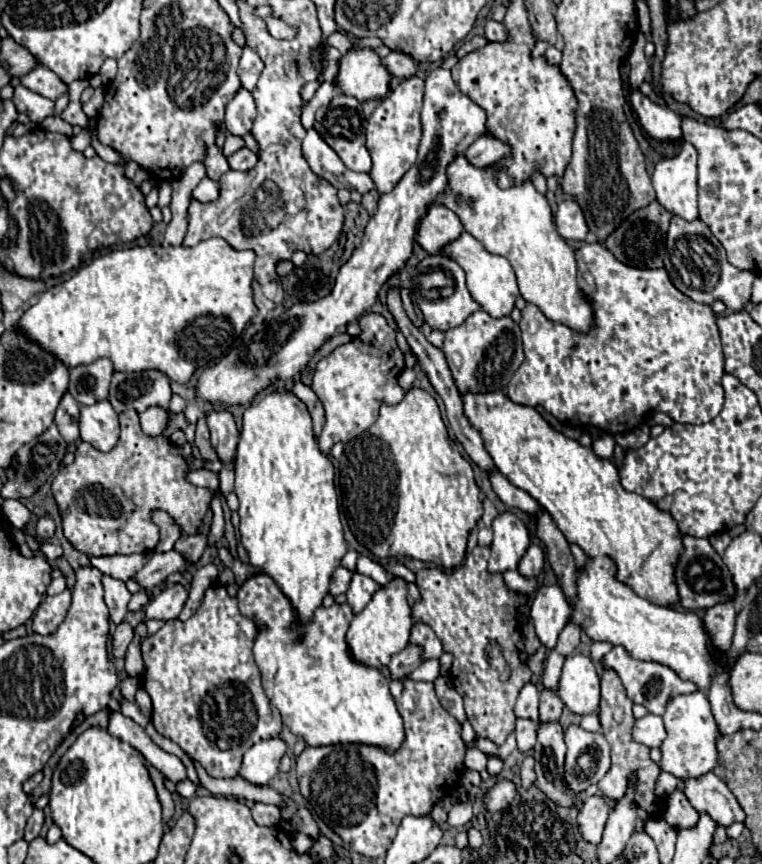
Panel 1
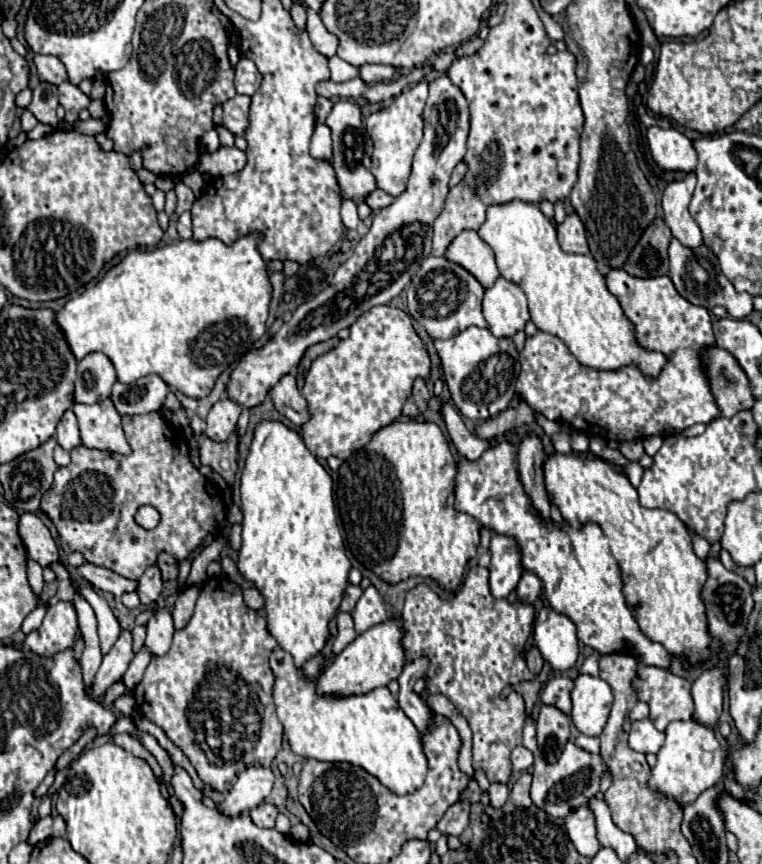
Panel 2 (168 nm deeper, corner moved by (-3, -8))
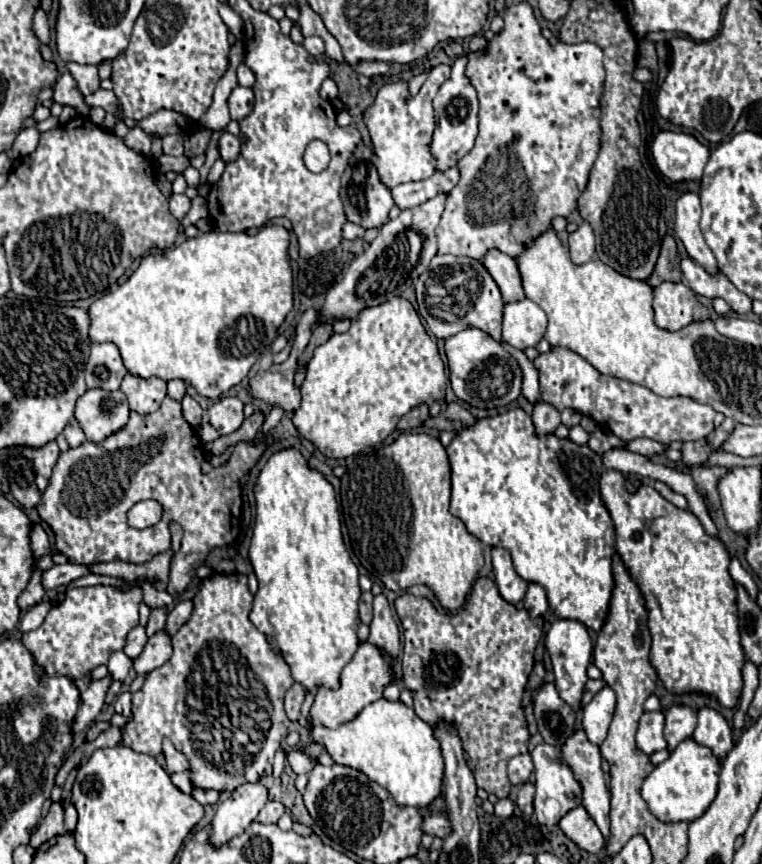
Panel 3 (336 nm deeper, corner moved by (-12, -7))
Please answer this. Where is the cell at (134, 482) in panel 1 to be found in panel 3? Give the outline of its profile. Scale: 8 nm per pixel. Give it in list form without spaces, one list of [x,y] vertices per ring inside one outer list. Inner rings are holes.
[[[164,398],[162,406],[158,412],[152,414],[130,414],[128,424],[108,436],[104,442],[84,442],[78,448],[70,448],[68,452],[60,454],[58,464],[54,466],[52,478],[48,488],[42,494],[38,508],[40,518],[52,528],[56,536],[56,550],[62,552],[64,556],[70,558],[70,562],[78,564],[96,564],[96,562],[132,562],[132,564],[142,564],[152,560],[156,554],[164,552],[170,548],[170,522],[182,524],[184,536],[182,536],[182,546],[174,554],[170,563],[170,576],[166,591],[172,596],[178,596],[190,586],[190,582],[196,578],[196,568],[204,564],[208,552],[216,546],[233,544],[241,533],[240,506],[240,476],[246,474],[256,460],[262,456],[264,446],[240,442],[234,447],[228,466],[214,468],[212,474],[202,472],[202,462],[204,462],[203,444],[195,432],[190,428],[190,424],[184,422],[180,404],[172,398]],[[142,452],[154,452],[144,464],[142,464]],[[152,498],[162,504],[164,516],[158,524],[146,528],[146,530],[136,530],[128,524],[128,510],[138,504],[140,500]]]

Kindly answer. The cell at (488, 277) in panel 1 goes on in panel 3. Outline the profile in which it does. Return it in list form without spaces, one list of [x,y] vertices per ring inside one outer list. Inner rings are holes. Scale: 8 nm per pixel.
[[[530,298],[506,302],[502,318],[502,340],[518,350],[536,346],[544,336],[546,312]]]

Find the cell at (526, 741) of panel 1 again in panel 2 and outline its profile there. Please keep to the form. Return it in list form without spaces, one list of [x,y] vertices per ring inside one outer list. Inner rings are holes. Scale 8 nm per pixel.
[[[519,745],[511,751],[511,767],[515,773],[525,773],[531,769],[531,765],[533,765],[533,753],[529,749]]]

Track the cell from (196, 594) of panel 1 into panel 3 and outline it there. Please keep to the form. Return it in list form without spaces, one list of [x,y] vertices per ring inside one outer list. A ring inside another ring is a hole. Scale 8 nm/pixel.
[[[184,600],[180,604],[176,604],[176,608],[168,614],[168,622],[166,622],[166,632],[172,636],[174,632],[178,632],[178,628],[182,624],[186,624],[186,620],[190,618],[190,612],[194,610],[194,602],[192,600]]]

